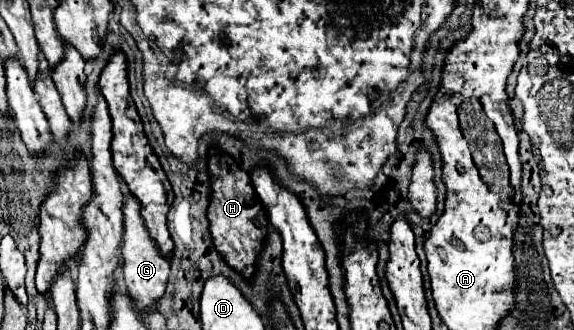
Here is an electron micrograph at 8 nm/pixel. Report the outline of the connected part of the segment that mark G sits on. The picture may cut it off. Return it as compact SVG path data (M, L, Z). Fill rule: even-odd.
M121 180L125 202L123 202L123 222L125 222L125 232L123 232L123 266L125 266L125 284L127 292L135 298L135 308L143 314L149 308L153 308L155 300L159 300L165 292L165 284L169 278L169 260L159 252L157 242L149 236L149 230L141 218L141 204L139 200L129 192L127 184Z

